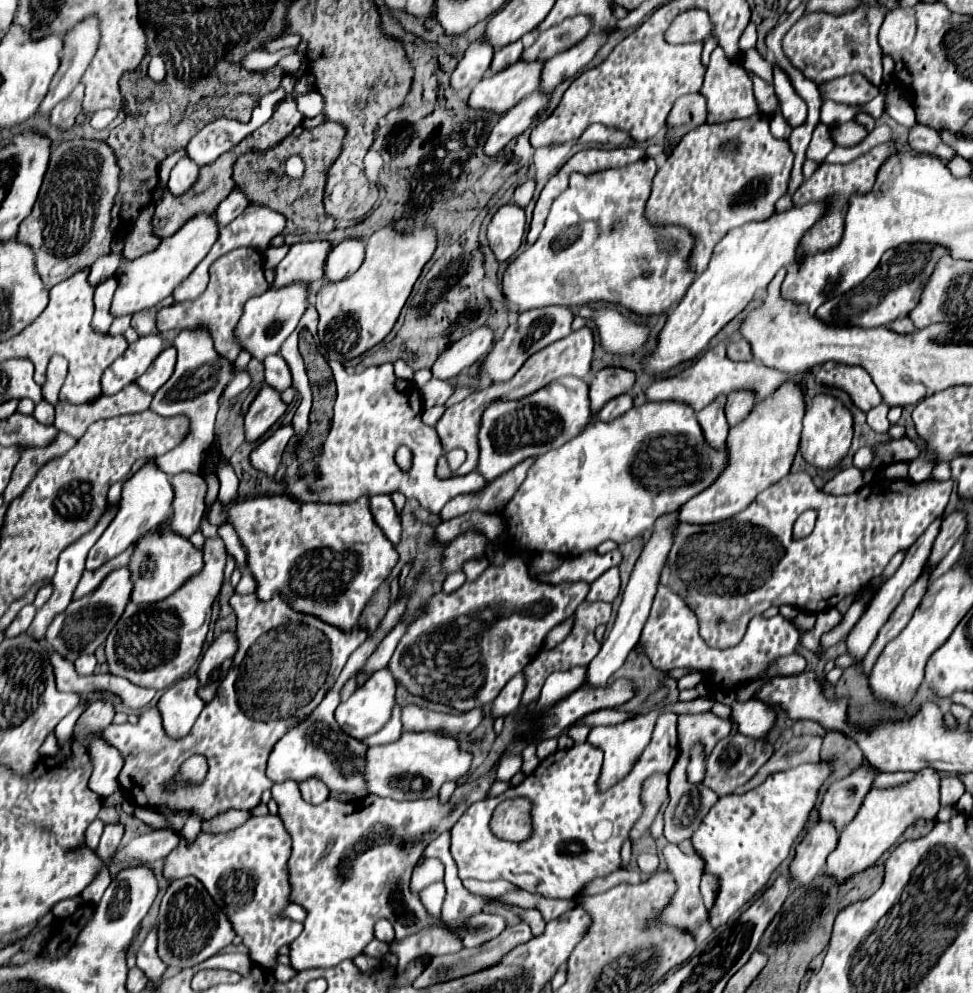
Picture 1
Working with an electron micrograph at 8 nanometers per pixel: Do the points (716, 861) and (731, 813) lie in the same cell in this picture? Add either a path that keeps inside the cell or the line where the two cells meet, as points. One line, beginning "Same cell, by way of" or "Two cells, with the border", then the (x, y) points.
Same cell, by way of (718, 864)

